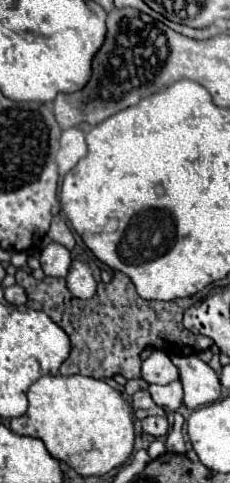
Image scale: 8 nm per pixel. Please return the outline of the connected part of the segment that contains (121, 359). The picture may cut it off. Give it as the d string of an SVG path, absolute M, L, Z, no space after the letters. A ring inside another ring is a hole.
M18 270L16 284L26 290L28 308L46 312L70 336L72 352L68 360L60 366L62 376L82 374L104 380L122 374L126 380L140 378L140 352L144 348L162 350L174 356L190 356L208 350L214 344L212 338L196 336L182 326L182 314L188 306L196 302L196 296L170 302L144 300L136 294L132 280L122 272L114 272L108 284L100 282L96 294L88 300L72 296L66 288L64 278L46 276L44 280L36 280L28 270Z

